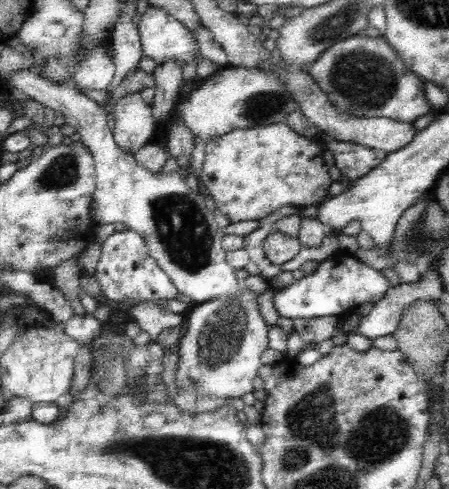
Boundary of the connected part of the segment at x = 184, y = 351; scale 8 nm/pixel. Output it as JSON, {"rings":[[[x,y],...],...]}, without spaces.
{"rings":[[[242,286],[241,291],[232,295],[196,304],[184,320],[185,332],[178,342],[178,370],[174,374],[178,392],[182,392],[189,379],[199,388],[199,394],[212,397],[234,399],[254,391],[252,384],[272,328],[262,319],[256,296],[256,292]]]}

